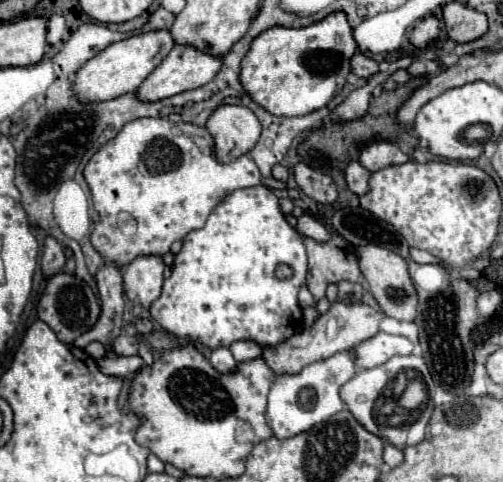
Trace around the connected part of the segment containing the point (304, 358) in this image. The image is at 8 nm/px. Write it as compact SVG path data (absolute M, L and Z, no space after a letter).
M336 301L332 303L332 307L328 309L328 313L320 315L312 327L302 329L300 333L292 335L290 339L282 341L280 345L274 347L264 347L262 357L266 359L266 363L270 365L270 369L278 375L278 373L298 373L300 369L304 369L306 365L314 363L314 361L322 361L326 357L332 357L338 351L346 351L352 349L354 345L374 337L378 333L378 325L380 319L384 315L364 303L342 303Z

